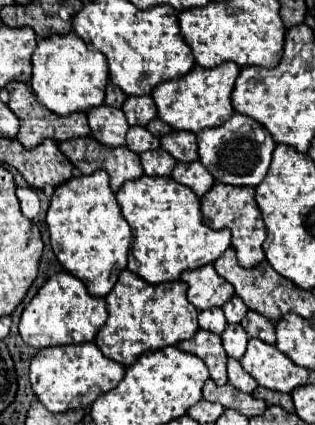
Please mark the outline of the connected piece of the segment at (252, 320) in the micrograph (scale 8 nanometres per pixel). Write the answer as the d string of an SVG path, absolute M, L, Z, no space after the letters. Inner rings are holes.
M249 310L247 316L243 318L241 326L247 330L247 334L251 338L259 338L267 344L275 344L275 324L271 320L267 320L267 318Z

